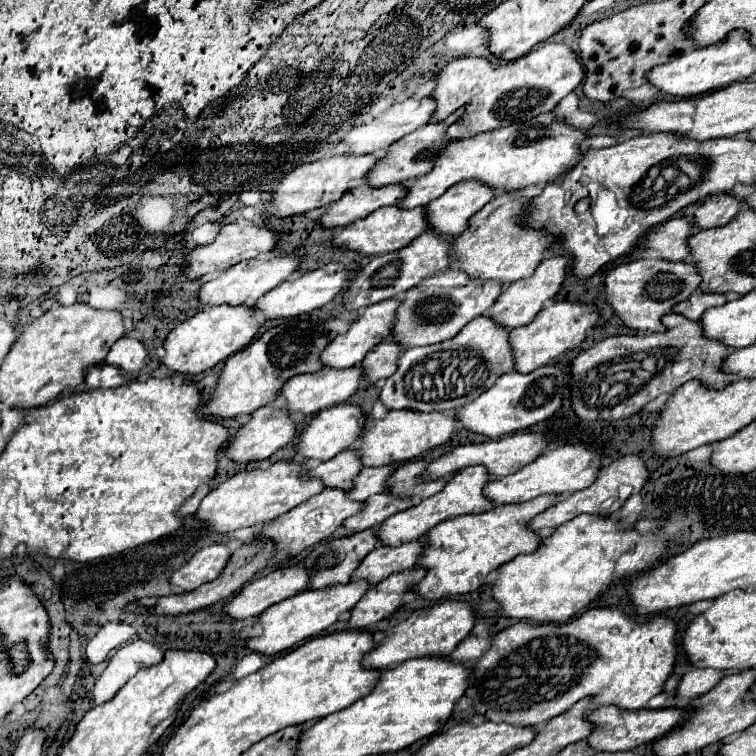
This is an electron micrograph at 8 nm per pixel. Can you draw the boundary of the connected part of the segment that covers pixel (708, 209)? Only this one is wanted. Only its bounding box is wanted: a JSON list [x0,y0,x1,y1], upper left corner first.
[689,194,741,230]

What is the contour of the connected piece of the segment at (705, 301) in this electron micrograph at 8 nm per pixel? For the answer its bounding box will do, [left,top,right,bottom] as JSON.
[671,292,725,322]

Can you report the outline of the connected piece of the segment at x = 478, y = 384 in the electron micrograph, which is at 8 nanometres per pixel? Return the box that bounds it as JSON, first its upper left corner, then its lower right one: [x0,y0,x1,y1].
[379,316,513,412]

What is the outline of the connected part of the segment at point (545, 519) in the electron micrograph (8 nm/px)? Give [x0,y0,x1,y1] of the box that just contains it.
[527,456,647,532]

